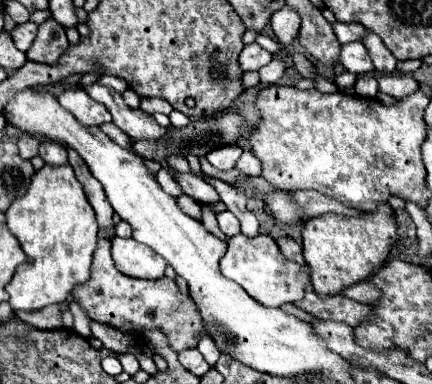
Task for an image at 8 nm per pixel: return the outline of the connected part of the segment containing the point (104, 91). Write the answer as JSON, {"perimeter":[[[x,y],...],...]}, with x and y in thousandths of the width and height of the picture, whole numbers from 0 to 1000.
{"perimeter":[[[227,214],[199,224],[199,240],[208,255],[218,255],[222,266],[241,271],[250,281],[250,292],[259,297],[259,318],[282,333],[296,354],[315,365],[366,365],[380,370],[380,354],[389,354],[394,333],[370,333],[370,323],[356,313],[352,297],[319,286],[306,286],[292,276],[292,266],[282,260],[282,245],[273,245],[259,229],[245,229]]]}

